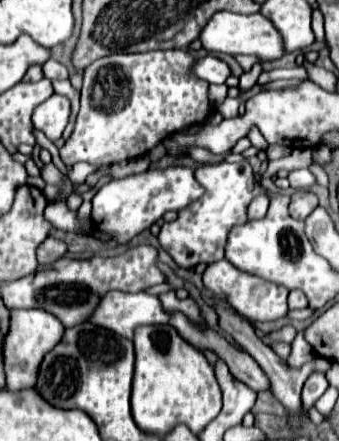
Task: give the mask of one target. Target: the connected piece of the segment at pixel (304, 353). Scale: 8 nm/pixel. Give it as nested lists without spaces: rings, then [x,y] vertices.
[[[301,331],[301,333],[297,333],[297,337],[291,343],[291,353],[289,353],[285,363],[287,363],[287,367],[293,369],[293,367],[299,367],[299,365],[307,363],[309,359],[311,359],[311,347],[307,347],[303,331]]]

